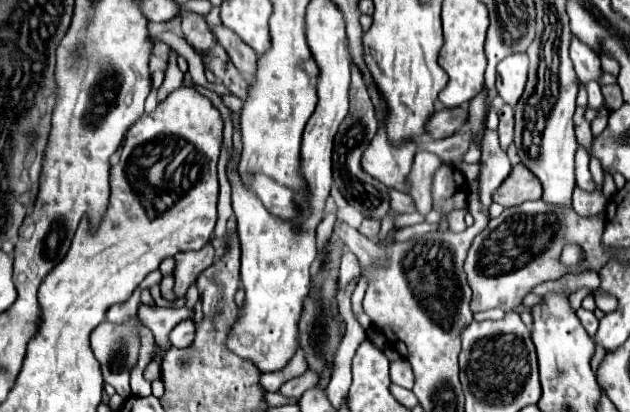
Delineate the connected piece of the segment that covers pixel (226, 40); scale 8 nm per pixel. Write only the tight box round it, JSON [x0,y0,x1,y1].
[212,25,256,79]

